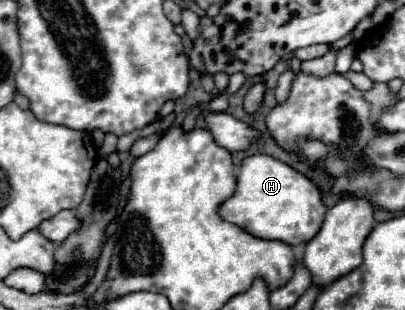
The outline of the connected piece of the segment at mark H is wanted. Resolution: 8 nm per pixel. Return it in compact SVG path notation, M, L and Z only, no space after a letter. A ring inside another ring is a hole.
M252 155L242 161L236 193L220 205L220 217L224 221L242 227L254 237L276 239L288 245L308 243L318 233L322 217L314 217L314 211L320 215L326 213L326 205L316 183L268 155Z

